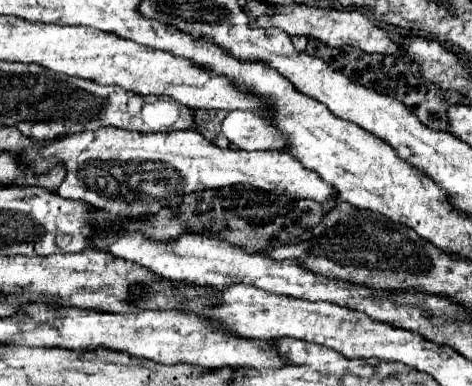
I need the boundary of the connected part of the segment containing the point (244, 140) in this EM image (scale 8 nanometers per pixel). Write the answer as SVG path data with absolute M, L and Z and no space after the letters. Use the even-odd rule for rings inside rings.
M244 110L228 112L220 132L240 150L284 150L286 144L270 122Z

